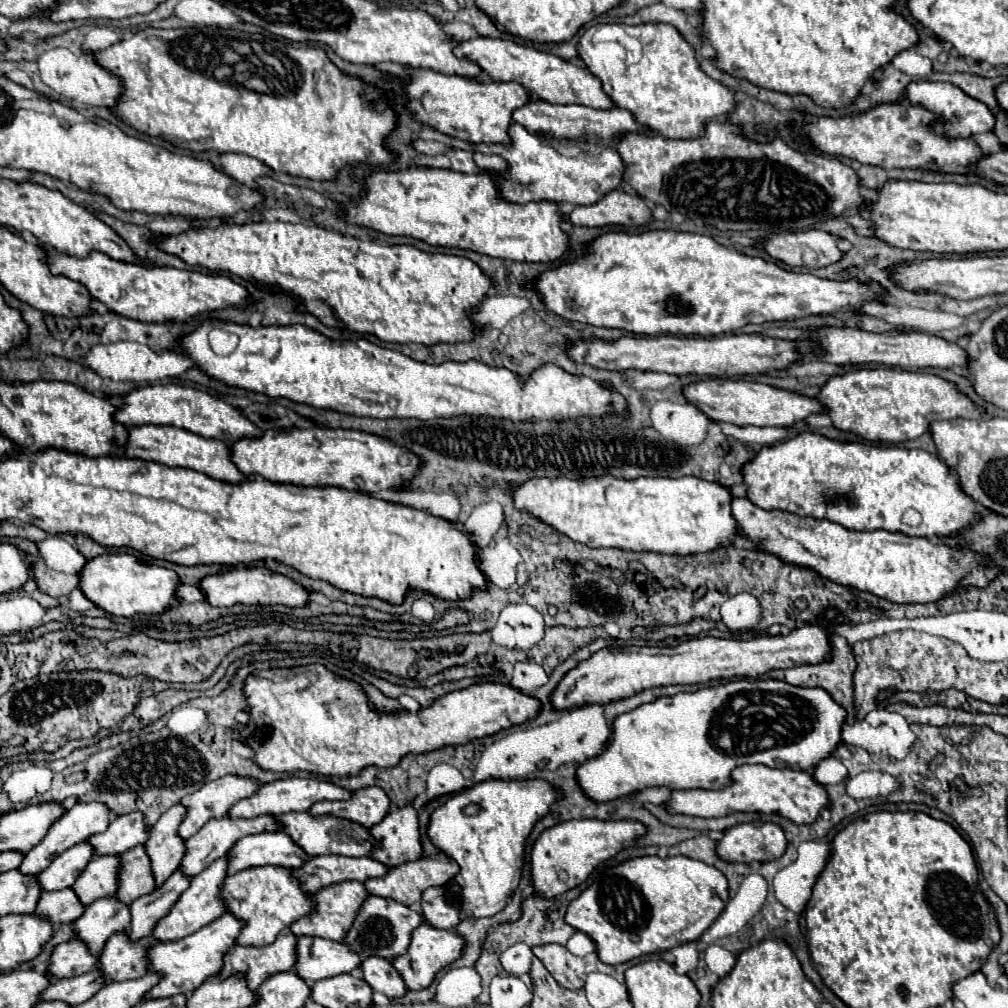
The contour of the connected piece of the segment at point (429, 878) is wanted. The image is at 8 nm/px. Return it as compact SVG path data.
M438 855L438 857L420 857L416 861L410 861L410 863L404 863L404 865L398 865L392 869L392 873L388 873L388 877L378 877L378 879L372 879L372 881L366 881L366 889L370 895L378 895L378 897L384 897L384 899L394 899L394 901L400 901L402 905L414 905L414 903L420 903L422 899L422 893L428 889L428 887L434 887L434 885L446 885L450 879L454 879L458 875L460 867L454 859L450 859L448 855Z

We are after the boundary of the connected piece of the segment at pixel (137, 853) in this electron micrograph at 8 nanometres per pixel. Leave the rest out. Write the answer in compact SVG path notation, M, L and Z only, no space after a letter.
M136 845L128 853L122 853L120 889L116 891L116 897L120 897L120 901L128 901L130 905L138 897L148 895L154 889L156 889L154 871L144 845Z

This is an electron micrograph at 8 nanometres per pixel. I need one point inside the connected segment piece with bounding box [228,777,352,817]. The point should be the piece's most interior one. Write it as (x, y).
(297, 793)

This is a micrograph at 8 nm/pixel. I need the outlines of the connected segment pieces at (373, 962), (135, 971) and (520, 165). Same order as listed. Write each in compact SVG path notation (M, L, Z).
M370 957L362 963L364 979L368 985L372 985L374 991L380 991L388 997L404 997L408 993L408 987L396 967L392 965L390 959L382 957Z
M118 931L110 937L108 945L100 953L100 969L108 973L108 981L126 981L144 977L150 971L148 961L148 949L158 945L160 939L156 939L152 933L132 941L126 931Z
M512 123L512 145L476 145L484 153L502 155L510 167L500 173L500 195L514 203L530 201L568 201L592 205L622 183L624 161L610 145L594 141L552 141L530 133L520 123Z

